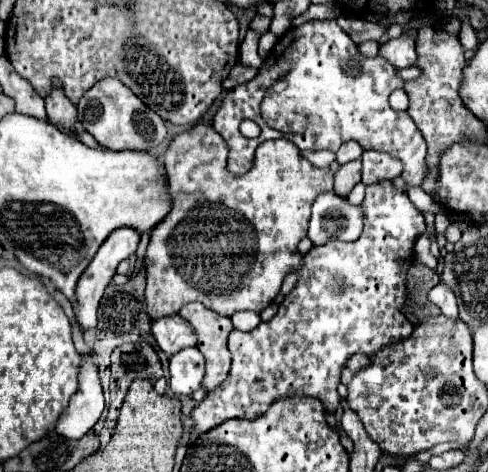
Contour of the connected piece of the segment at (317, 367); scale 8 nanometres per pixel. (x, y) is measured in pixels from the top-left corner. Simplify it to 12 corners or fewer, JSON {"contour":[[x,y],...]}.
{"contour":[[390,180],[364,230],[302,258],[278,314],[232,330],[200,434],[282,396],[340,406],[354,354],[412,334],[400,314],[426,220]]}

